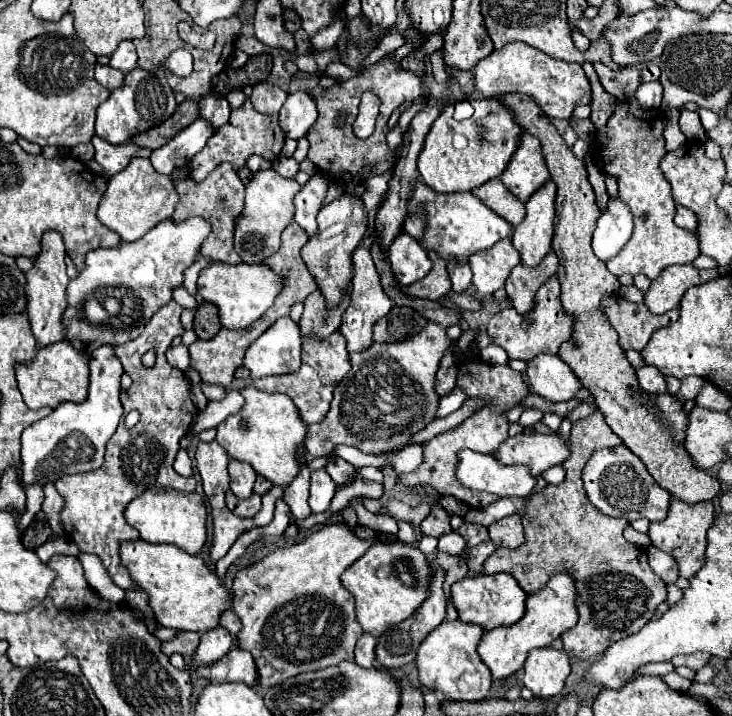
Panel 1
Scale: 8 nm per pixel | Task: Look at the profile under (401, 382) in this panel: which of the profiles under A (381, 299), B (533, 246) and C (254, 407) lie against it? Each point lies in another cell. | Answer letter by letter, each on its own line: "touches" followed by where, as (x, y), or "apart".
A: touches (361, 350)
B: apart
C: touches (305, 434)

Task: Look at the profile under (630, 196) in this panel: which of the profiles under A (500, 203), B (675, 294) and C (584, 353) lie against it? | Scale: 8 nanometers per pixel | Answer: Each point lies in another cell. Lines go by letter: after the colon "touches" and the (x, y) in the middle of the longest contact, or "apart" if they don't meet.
A: apart
B: touches (670, 266)
C: touches (611, 272)

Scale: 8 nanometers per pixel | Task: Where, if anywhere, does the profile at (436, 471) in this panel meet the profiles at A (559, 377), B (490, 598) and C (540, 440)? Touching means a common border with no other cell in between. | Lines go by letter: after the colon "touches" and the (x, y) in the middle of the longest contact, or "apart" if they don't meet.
A: touches (525, 383)
B: apart
C: touches (500, 444)

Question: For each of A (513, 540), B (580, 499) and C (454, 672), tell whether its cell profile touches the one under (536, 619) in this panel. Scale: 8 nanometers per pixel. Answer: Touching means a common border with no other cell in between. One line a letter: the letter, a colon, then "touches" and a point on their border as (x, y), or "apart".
A: apart
B: touches (575, 597)
C: touches (482, 660)

